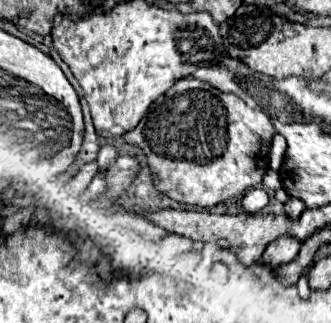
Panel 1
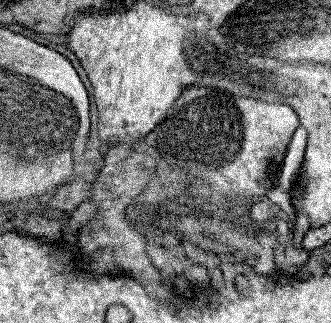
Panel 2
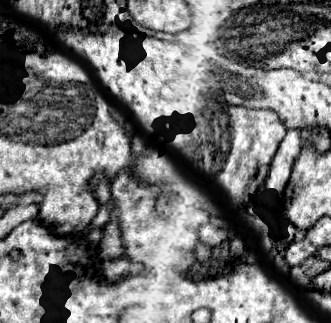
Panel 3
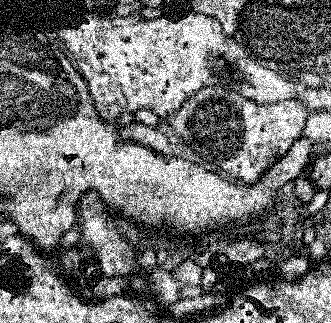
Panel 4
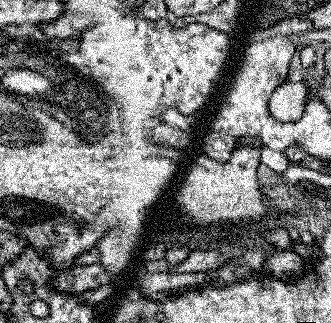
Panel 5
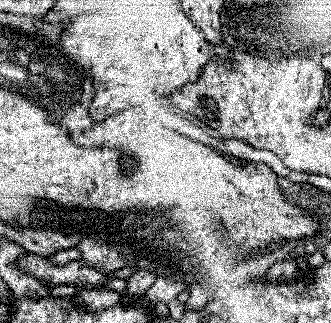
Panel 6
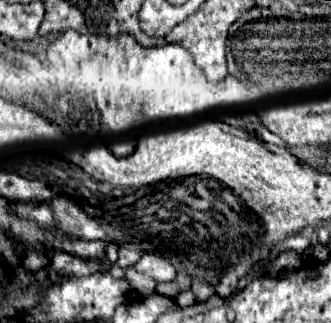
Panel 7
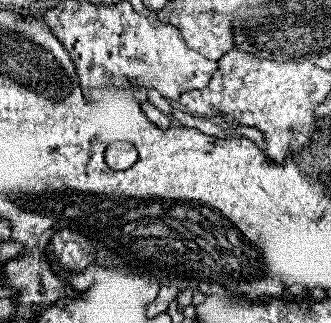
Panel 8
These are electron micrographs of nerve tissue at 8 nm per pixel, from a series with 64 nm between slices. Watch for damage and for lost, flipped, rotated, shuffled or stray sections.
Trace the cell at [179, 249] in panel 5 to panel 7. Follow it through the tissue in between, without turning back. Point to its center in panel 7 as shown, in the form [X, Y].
[203, 292]

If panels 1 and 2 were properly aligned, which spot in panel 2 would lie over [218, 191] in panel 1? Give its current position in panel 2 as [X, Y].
[226, 196]

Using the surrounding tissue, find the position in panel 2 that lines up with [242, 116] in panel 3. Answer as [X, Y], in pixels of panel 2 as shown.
[252, 108]

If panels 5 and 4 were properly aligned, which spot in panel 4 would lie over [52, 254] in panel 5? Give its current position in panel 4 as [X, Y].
[31, 239]

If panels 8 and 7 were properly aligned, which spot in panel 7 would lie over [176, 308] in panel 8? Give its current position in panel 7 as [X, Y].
[186, 308]

